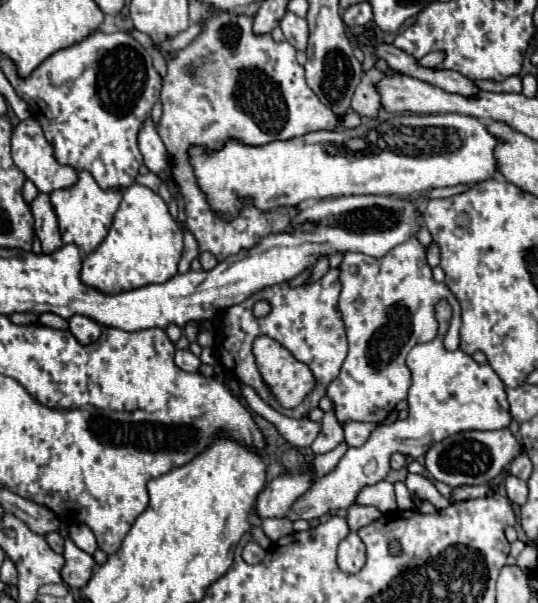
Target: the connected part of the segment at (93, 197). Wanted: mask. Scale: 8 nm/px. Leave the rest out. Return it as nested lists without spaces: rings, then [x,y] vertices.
[[[88,172],[78,174],[78,182],[66,190],[54,190],[50,194],[52,208],[58,218],[58,228],[64,244],[76,244],[84,254],[96,250],[102,238],[108,234],[112,216],[122,200],[122,190],[102,190]]]

